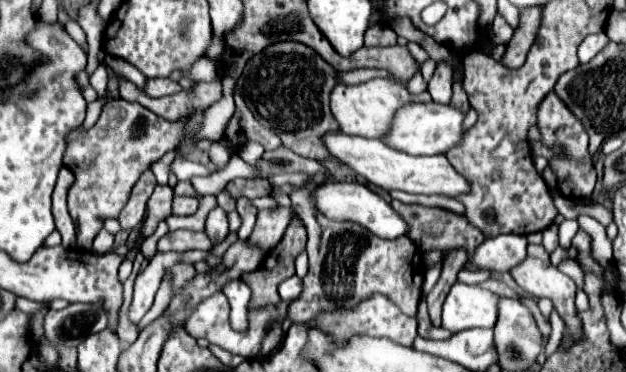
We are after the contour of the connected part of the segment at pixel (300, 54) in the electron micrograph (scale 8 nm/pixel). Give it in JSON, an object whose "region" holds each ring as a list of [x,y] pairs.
{"region":[[[281,42],[261,50],[245,64],[245,72],[241,72],[241,80],[237,80],[237,88],[253,116],[265,128],[273,130],[281,138],[283,146],[299,156],[323,160],[331,156],[321,144],[321,136],[327,130],[339,130],[329,110],[329,88],[337,84],[335,76],[335,68],[313,52],[313,48],[297,42]]]}

